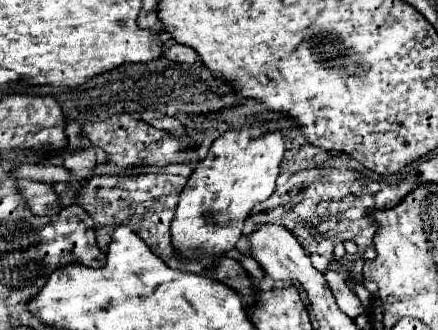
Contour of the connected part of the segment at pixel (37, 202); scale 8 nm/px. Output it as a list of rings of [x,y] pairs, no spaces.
[[[19,180],[17,188],[19,194],[25,198],[29,210],[35,212],[35,216],[51,216],[61,210],[57,202],[59,196],[53,192],[51,184],[35,180]]]

